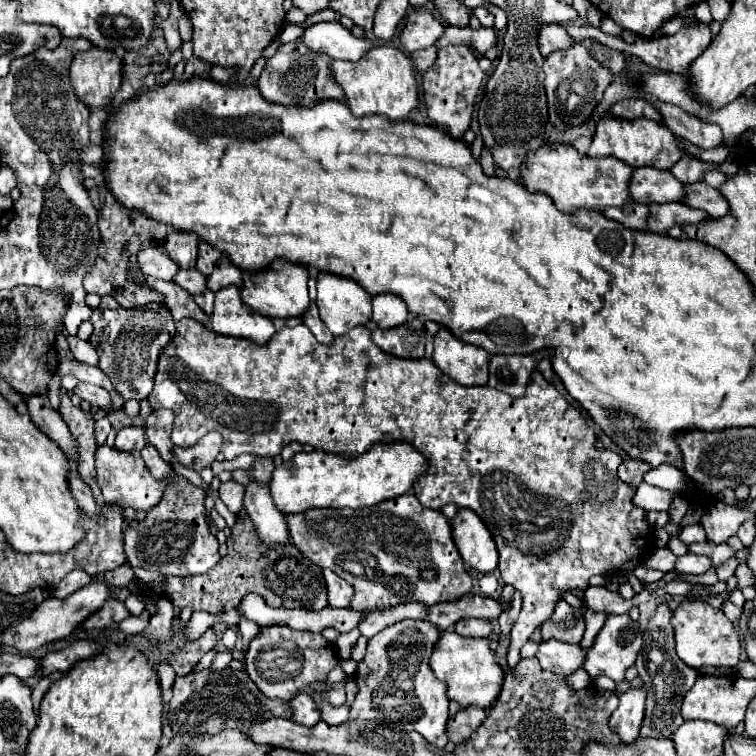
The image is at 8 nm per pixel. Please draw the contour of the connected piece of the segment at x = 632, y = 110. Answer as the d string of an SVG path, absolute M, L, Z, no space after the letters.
M624 99L624 101L618 101L616 105L612 105L610 109L610 115L614 117L624 117L628 121L632 119L640 119L640 117L646 117L646 119L654 119L658 123L662 123L662 115L658 113L658 109L654 109L652 113L652 105L644 99Z

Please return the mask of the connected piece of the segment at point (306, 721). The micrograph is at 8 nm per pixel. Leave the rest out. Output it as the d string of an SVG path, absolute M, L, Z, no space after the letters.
M298 693L292 701L290 701L290 709L292 709L292 721L296 721L298 725L304 727L312 727L320 721L320 711L316 701L306 695L306 693Z

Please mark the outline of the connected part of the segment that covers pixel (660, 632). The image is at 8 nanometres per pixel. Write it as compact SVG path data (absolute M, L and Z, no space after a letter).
M660 603L654 617L648 621L648 629L644 631L644 645L636 659L636 669L640 679L644 681L644 689L648 693L646 699L646 717L640 729L640 737L670 737L684 719L680 715L680 705L688 689L692 689L698 671L684 665L674 651L674 629L670 625L672 609L666 603Z

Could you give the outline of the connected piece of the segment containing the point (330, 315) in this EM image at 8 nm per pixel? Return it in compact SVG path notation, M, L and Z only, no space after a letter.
M318 273L316 305L320 319L334 335L344 335L372 317L372 295L348 277Z

